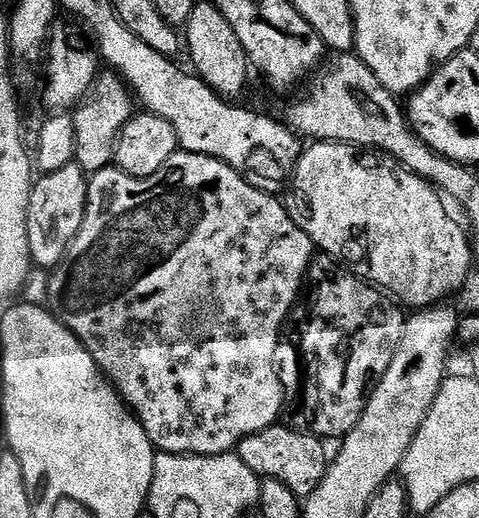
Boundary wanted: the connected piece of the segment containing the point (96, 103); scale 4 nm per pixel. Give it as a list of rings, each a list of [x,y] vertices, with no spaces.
[[[102,77],[93,84],[90,92],[83,98],[82,104],[74,113],[74,126],[76,128],[74,161],[88,175],[107,169],[113,164],[118,138],[124,133],[125,125],[134,116],[134,110],[132,110],[134,101],[125,91],[125,84],[116,77],[113,77],[114,79]]]

